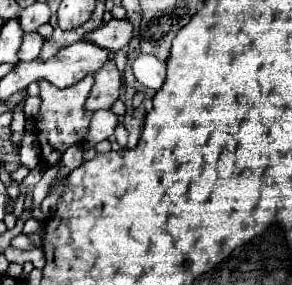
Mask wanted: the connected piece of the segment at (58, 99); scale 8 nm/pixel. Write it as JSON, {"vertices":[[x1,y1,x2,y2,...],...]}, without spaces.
{"vertices":[[86,75,80,83,68,87,68,89,58,89,52,87,52,83,42,81,40,85,40,99,42,99,42,107,40,113,36,117,36,137,40,143,40,155,42,155,42,163,48,167,58,165,60,157,64,155,64,151,72,145,82,145,86,141,86,133,90,129,90,119,92,113,84,109,84,103,90,95,90,89,94,85,94,75]]}

